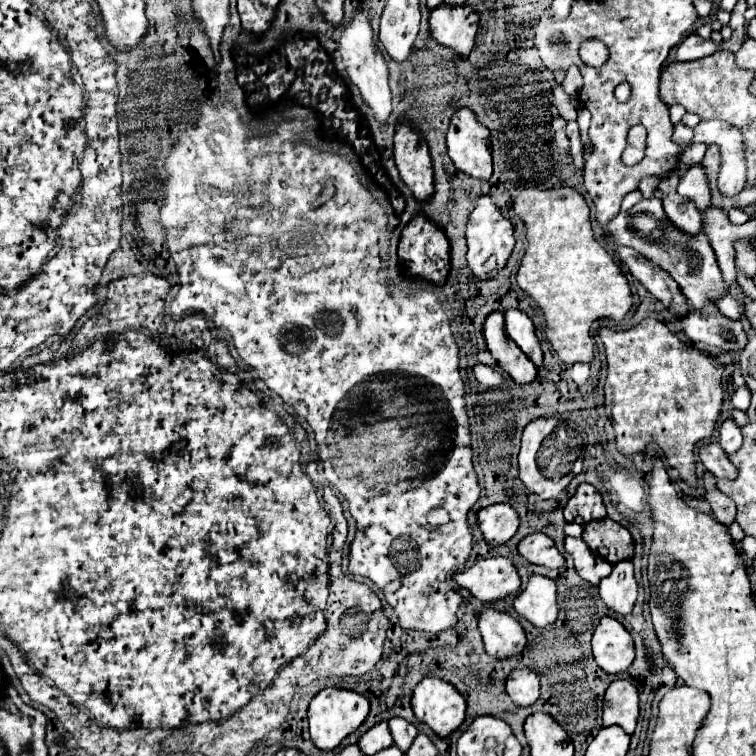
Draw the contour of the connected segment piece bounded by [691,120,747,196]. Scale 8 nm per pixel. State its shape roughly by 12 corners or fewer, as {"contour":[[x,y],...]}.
{"contour":[[699,122],[691,144],[717,144],[725,196],[747,182],[745,144],[727,122]]}

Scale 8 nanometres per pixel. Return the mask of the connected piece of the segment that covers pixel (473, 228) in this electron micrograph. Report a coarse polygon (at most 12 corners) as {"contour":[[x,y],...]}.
{"contour":[[491,196],[467,222],[467,262],[481,280],[505,266],[513,224]]}

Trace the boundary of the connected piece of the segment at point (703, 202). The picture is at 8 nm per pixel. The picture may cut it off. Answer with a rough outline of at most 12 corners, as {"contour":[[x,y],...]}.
{"contour":[[689,166],[679,194],[695,200],[701,214],[711,204],[703,166]]}

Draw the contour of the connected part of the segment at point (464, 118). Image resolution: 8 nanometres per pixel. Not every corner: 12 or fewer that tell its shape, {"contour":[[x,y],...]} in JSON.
{"contour":[[469,108],[451,116],[449,156],[457,170],[491,178],[489,128]]}

